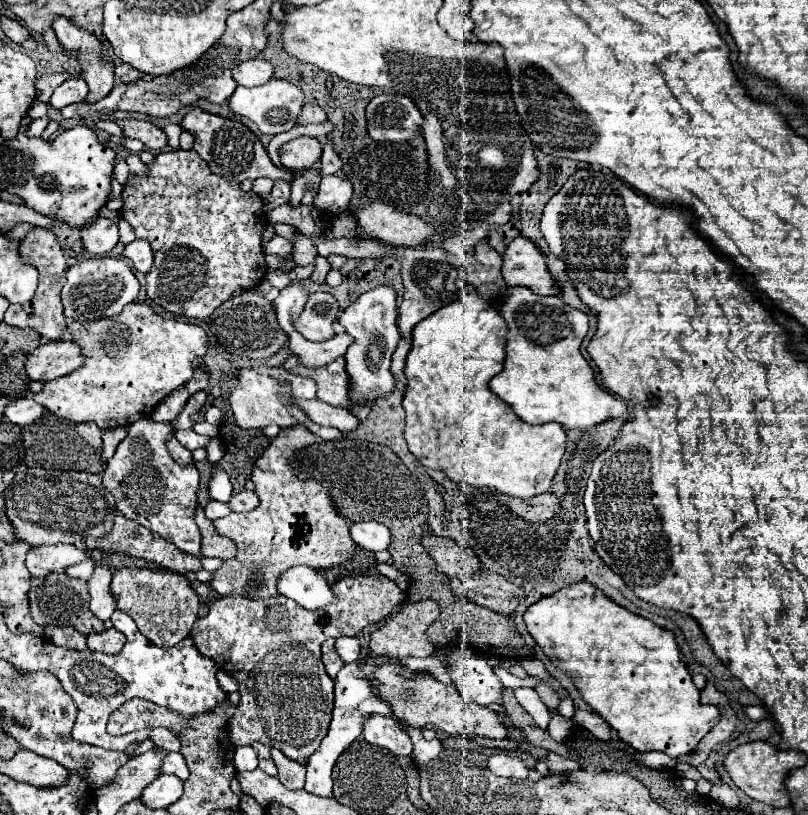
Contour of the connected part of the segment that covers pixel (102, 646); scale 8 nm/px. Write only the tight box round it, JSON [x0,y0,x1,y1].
[86,627,126,655]

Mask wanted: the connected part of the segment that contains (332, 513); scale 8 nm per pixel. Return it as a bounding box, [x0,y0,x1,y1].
[210,425,356,599]

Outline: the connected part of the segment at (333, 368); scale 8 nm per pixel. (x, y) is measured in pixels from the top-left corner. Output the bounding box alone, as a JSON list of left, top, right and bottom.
[284,355,352,407]

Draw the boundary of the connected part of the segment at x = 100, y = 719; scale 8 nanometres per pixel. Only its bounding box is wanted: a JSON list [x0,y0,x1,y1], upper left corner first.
[72,703,134,751]

